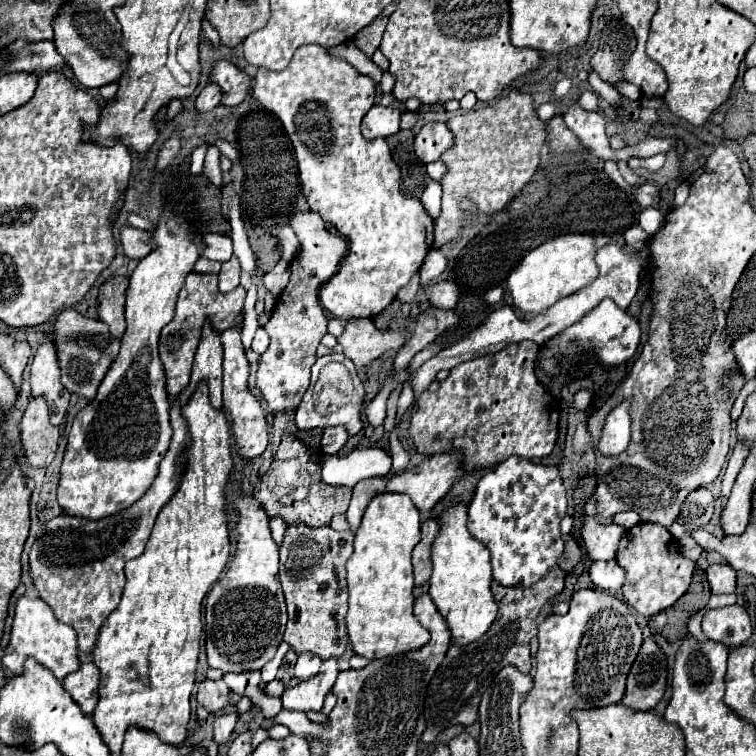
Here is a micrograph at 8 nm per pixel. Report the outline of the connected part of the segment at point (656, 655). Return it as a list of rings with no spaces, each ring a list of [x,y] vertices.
[[[645,640],[629,674],[627,688],[621,700],[623,706],[633,710],[651,710],[665,694],[667,662],[665,654],[653,640]]]

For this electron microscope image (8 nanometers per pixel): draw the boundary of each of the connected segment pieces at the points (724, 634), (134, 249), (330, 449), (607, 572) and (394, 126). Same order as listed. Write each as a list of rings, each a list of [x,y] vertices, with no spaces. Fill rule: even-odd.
[[[739,604],[717,608],[717,610],[707,610],[701,622],[701,628],[709,640],[721,642],[729,648],[741,646],[753,632],[749,614]]]
[[[123,226],[119,232],[119,240],[121,240],[125,256],[135,258],[135,260],[141,260],[153,248],[149,242],[149,232],[137,230],[133,226]]]
[[[335,426],[335,428],[327,428],[323,438],[321,438],[321,444],[323,444],[323,450],[327,454],[337,454],[337,450],[341,446],[345,446],[347,442],[347,432],[343,426]]]
[[[609,560],[609,562],[593,562],[589,568],[589,576],[593,580],[593,584],[601,590],[609,590],[609,592],[617,592],[621,590],[621,586],[625,584],[625,568],[617,564],[617,560]]]
[[[373,106],[361,120],[361,134],[367,140],[387,138],[399,130],[399,116],[391,106]]]

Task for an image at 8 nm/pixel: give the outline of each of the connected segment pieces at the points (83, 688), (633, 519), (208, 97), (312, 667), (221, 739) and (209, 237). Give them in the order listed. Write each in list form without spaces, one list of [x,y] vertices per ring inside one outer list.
[[[89,660],[89,662],[83,662],[79,666],[79,670],[71,672],[65,682],[63,682],[63,688],[71,694],[71,698],[79,704],[79,708],[85,712],[85,714],[91,714],[97,706],[97,700],[99,700],[99,682],[101,682],[101,672],[99,668]]]
[[[619,512],[619,514],[613,518],[613,522],[615,522],[615,524],[621,524],[625,530],[629,530],[631,526],[639,524],[639,514],[635,514],[635,512]]]
[[[205,86],[201,90],[201,94],[195,100],[195,110],[197,114],[207,114],[211,112],[217,104],[221,102],[221,94],[219,94],[219,86]]]
[[[303,654],[303,656],[299,656],[299,660],[295,664],[295,678],[299,682],[307,682],[307,680],[311,680],[319,672],[320,666],[320,658],[315,658],[313,654]]]
[[[223,714],[223,716],[217,716],[217,718],[215,718],[215,724],[213,724],[215,738],[213,738],[213,740],[215,740],[219,746],[229,744],[237,720],[239,720],[237,714]]]
[[[205,234],[207,248],[203,250],[203,258],[211,258],[217,262],[227,262],[233,256],[231,238],[223,234]]]

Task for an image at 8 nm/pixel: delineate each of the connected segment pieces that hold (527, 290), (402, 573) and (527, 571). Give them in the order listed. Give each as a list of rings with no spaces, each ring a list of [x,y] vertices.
[[[559,234],[529,250],[519,266],[509,274],[505,290],[511,294],[515,308],[529,314],[541,314],[557,300],[587,288],[599,274],[595,266],[595,238],[591,234]]]
[[[377,492],[355,532],[355,550],[347,560],[349,610],[345,616],[355,654],[369,660],[415,650],[429,642],[429,632],[413,614],[411,550],[421,538],[419,510],[405,494]]]
[[[509,456],[485,474],[469,504],[469,532],[491,552],[493,578],[503,586],[529,588],[561,558],[565,542],[559,522],[567,512],[567,490],[557,466]]]

